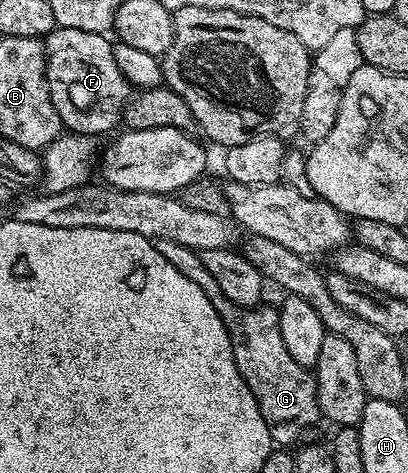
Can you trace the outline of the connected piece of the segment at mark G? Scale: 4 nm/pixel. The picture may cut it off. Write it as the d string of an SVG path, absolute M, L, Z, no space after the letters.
M169 240L155 241L155 246L162 258L166 258L170 266L174 266L174 270L182 270L182 274L186 274L190 282L198 282L206 298L214 302L214 310L218 310L232 339L234 362L238 362L238 370L246 386L250 386L258 402L258 410L262 410L262 418L266 418L273 445L292 446L288 444L294 443L303 434L304 428L310 427L315 420L319 421L321 415L316 397L315 375L309 369L298 366L294 358L290 358L290 350L286 350L286 342L282 342L279 311L275 307L264 308L265 306L243 308L230 302L230 298L222 294L218 282L210 278L210 270L206 270L206 266L202 264L200 253L192 248Z

